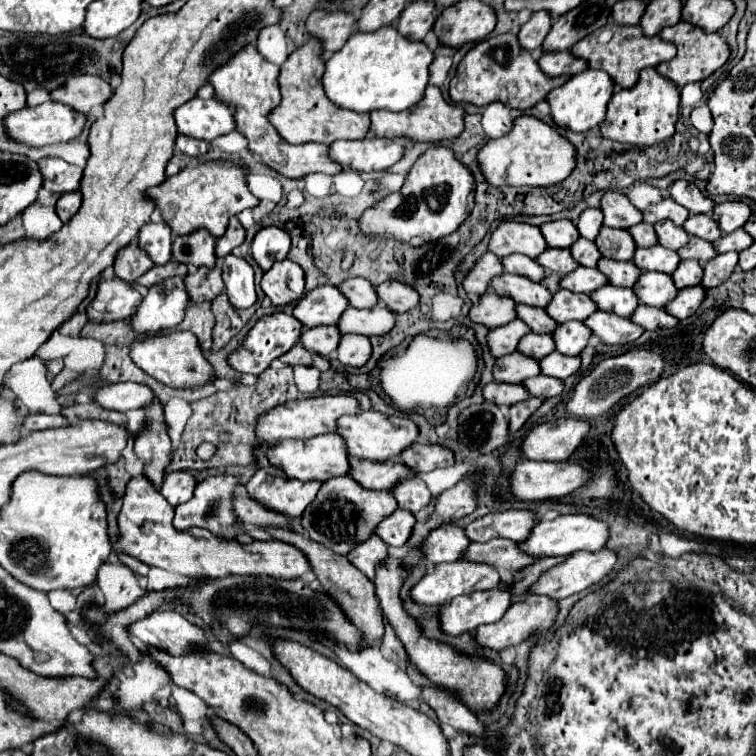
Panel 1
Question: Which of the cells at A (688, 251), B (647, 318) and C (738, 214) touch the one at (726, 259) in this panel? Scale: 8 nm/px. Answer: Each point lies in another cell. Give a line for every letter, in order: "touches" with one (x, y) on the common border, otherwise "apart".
A: touches (710, 259)
B: apart
C: apart

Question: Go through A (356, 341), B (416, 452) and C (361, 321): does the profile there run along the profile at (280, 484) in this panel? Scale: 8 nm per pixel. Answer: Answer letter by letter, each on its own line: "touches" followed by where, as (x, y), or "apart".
A: apart
B: apart
C: apart

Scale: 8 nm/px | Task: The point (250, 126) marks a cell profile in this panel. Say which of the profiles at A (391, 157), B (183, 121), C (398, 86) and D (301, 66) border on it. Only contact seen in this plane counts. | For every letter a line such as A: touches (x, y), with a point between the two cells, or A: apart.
A: touches (332, 159)
B: touches (232, 110)
C: apart
D: touches (277, 130)

